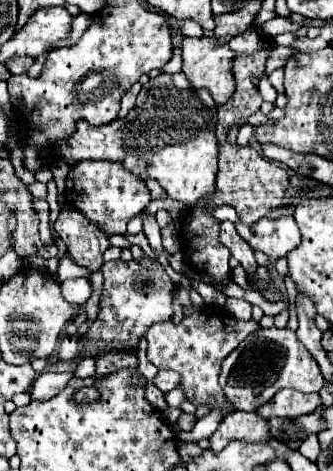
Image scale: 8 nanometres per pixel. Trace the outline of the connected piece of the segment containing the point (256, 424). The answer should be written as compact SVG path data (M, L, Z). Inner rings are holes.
M236 410L234 414L226 416L218 430L210 436L210 448L222 450L232 440L248 440L248 442L268 442L268 422L260 418L256 412L242 412Z

